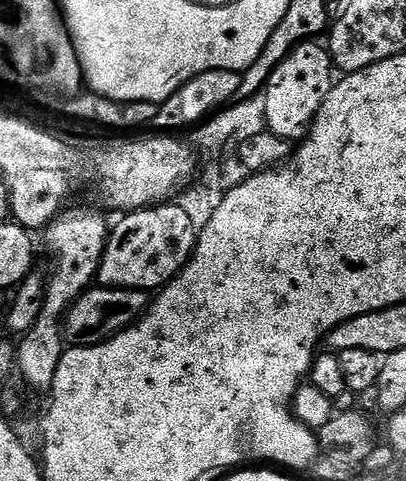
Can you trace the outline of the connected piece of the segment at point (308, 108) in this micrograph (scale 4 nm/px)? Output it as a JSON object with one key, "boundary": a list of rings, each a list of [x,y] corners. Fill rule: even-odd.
{"boundary":[[[317,42],[298,44],[283,63],[269,76],[269,82],[263,89],[263,120],[268,131],[290,142],[304,137],[313,123],[319,106],[327,98],[335,83],[335,65],[328,51]]]}

